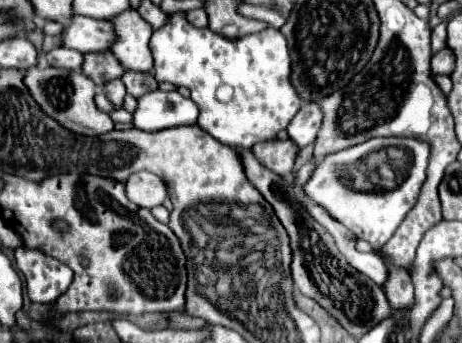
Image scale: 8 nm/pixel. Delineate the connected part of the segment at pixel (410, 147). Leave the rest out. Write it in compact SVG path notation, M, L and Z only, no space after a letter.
M375 137L361 145L353 145L339 153L325 157L315 169L313 177L305 183L305 193L311 201L325 207L337 221L341 221L347 229L351 229L357 239L365 239L379 251L395 229L401 225L409 209L415 205L421 185L425 183L425 171L429 165L429 143L407 137Z

